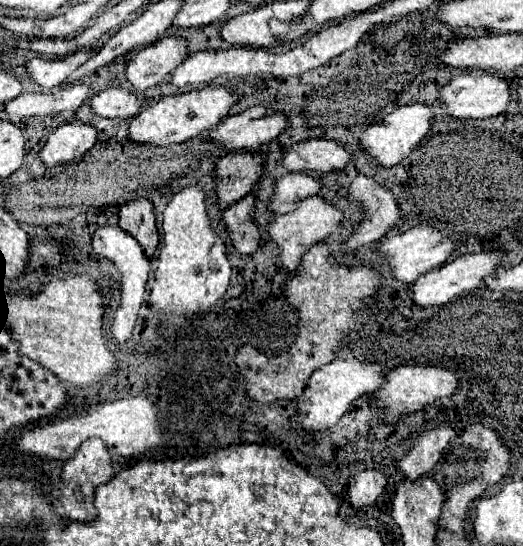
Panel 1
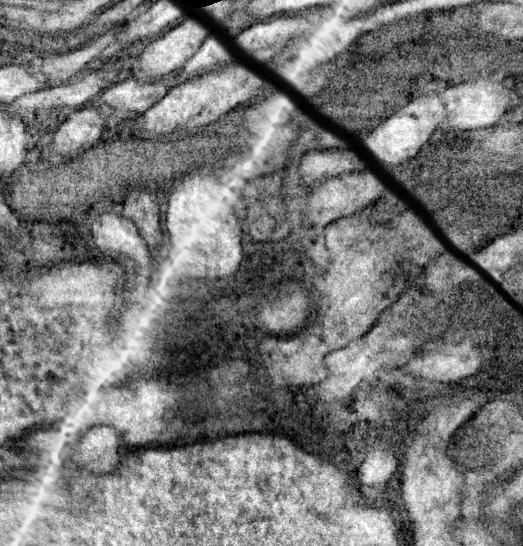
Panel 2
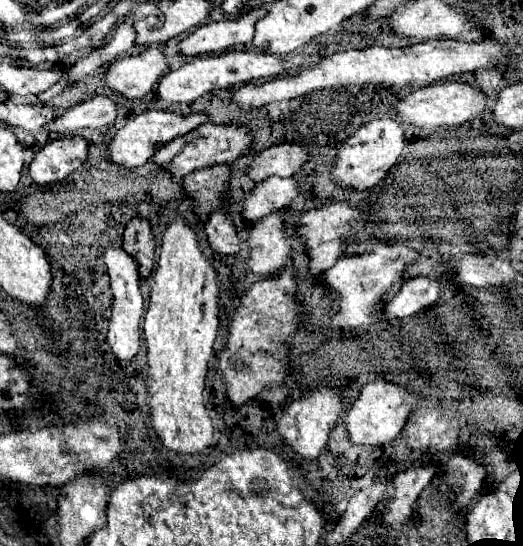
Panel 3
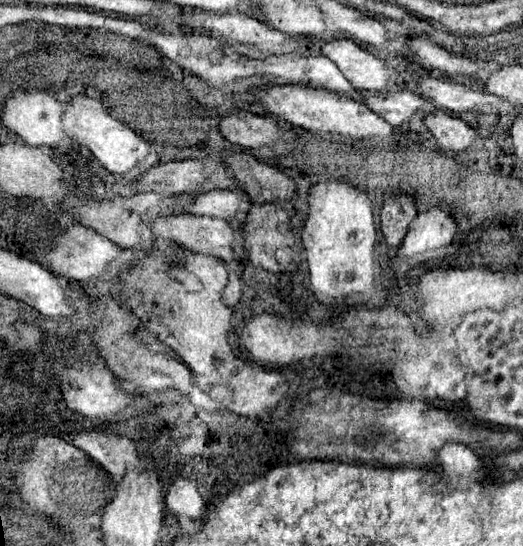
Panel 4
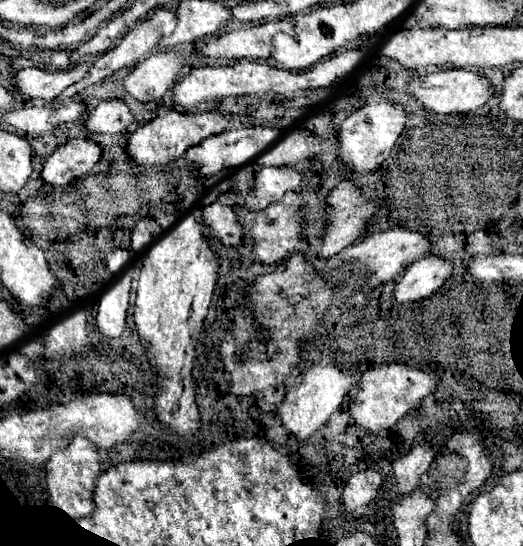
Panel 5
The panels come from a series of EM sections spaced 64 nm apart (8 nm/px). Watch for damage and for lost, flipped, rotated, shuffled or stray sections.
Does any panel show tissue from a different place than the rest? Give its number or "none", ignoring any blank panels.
none

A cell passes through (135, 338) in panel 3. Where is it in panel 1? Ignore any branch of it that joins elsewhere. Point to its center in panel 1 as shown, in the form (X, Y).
(112, 243)

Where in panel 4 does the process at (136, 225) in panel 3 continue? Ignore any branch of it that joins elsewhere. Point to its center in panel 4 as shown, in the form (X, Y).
(397, 212)

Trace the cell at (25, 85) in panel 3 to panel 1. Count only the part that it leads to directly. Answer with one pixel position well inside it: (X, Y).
(48, 74)

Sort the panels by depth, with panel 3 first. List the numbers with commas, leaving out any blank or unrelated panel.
3, 5, 1, 2, 4

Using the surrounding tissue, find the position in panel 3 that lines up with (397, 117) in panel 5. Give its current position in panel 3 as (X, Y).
(407, 129)

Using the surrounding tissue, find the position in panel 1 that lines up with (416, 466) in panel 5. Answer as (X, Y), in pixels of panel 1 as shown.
(421, 471)

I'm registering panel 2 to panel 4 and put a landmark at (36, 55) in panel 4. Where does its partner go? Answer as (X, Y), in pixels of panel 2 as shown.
(479, 37)

